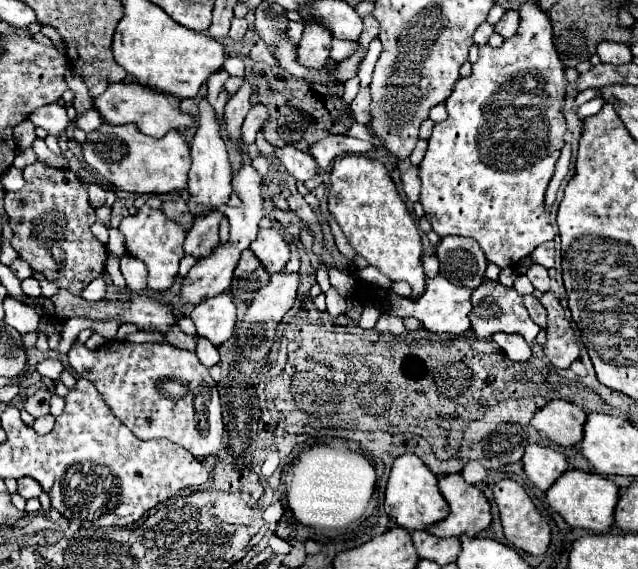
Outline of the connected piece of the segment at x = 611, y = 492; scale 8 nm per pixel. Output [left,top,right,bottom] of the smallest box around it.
[547,470,619,532]

